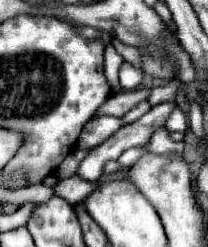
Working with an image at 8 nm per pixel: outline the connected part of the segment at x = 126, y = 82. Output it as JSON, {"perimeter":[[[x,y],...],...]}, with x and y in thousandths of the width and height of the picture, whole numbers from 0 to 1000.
{"perimeter":[[[615,251],[587,259],[587,275],[577,275],[577,348],[587,348],[587,364],[654,364],[654,356],[673,356],[683,348],[683,316],[692,316],[683,283],[644,275]]]}

